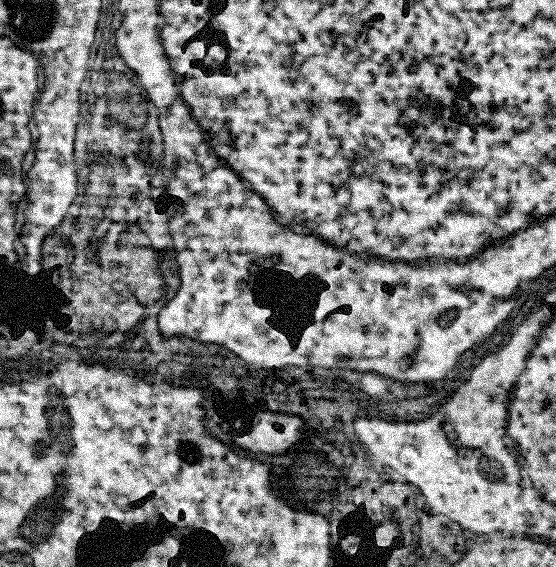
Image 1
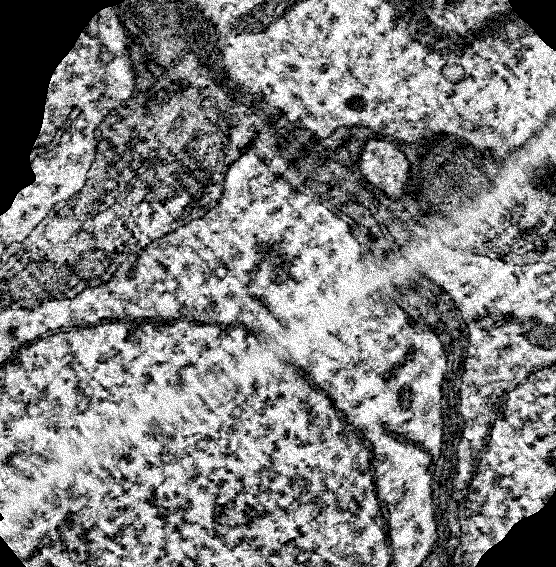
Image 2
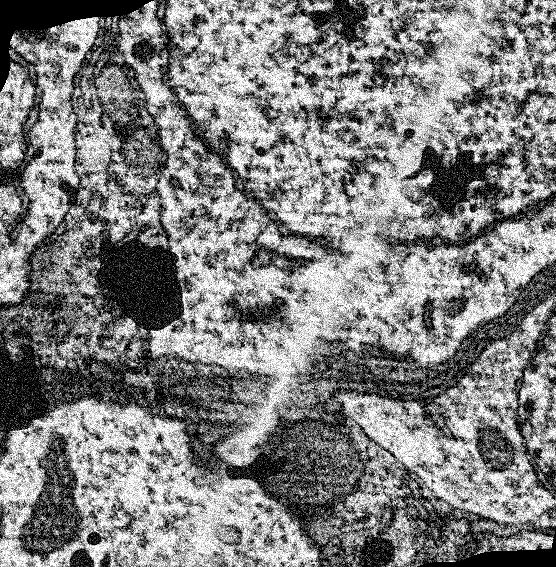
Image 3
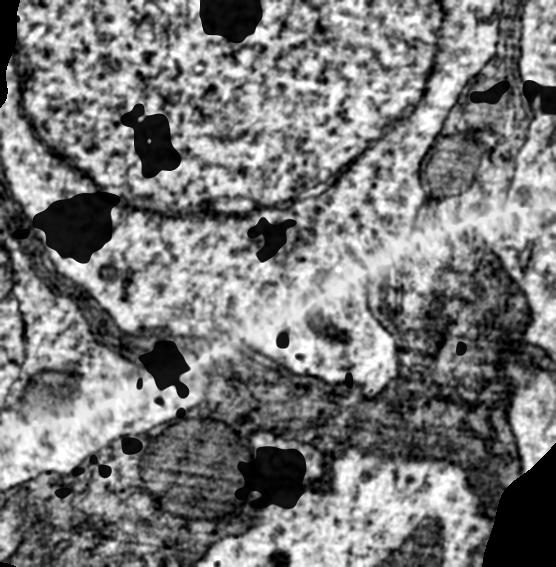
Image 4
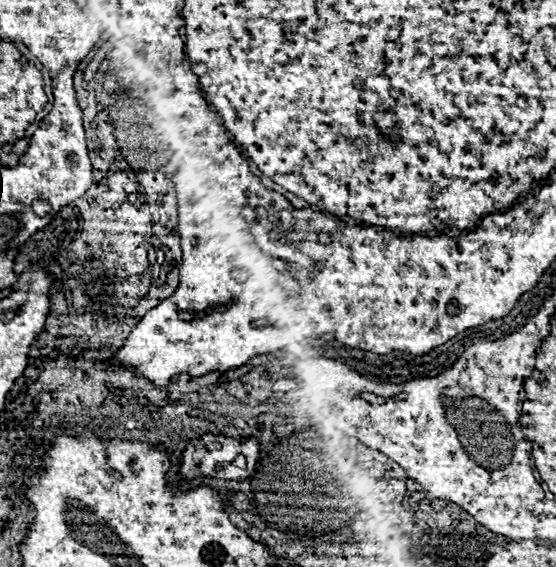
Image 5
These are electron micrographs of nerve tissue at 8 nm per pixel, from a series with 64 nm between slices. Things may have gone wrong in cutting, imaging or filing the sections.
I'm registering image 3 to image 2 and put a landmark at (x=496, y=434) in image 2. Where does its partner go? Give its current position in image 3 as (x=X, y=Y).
(x=539, y=354)

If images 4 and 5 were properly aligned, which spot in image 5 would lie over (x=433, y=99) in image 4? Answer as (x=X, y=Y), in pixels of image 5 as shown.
(x=168, y=70)

